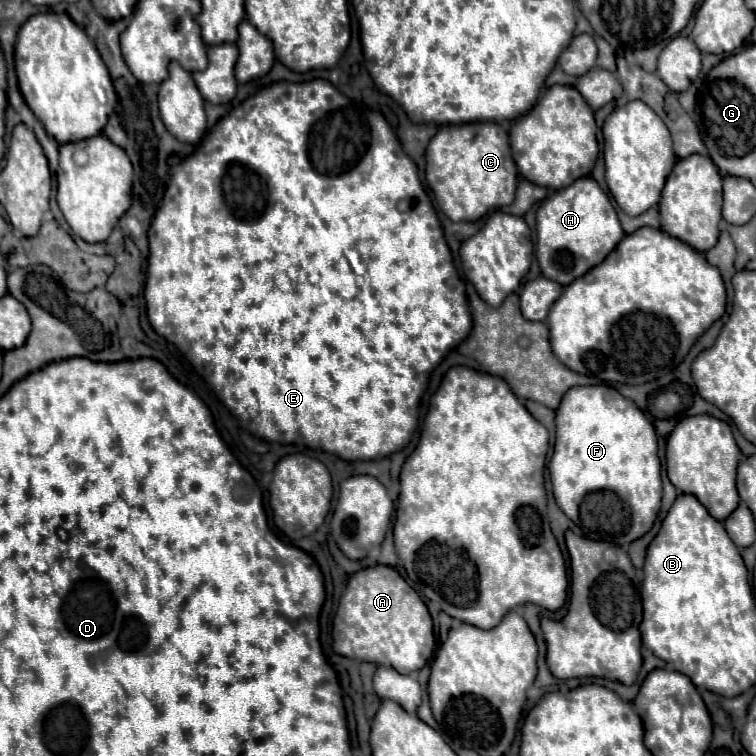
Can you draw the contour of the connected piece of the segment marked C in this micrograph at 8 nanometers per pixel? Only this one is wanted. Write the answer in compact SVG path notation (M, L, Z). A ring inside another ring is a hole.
M497 122L441 126L427 146L425 178L441 210L455 222L477 222L487 212L513 202L519 174L511 158L509 136Z

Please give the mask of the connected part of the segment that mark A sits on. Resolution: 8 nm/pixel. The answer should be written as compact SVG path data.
M371 566L353 574L333 620L333 650L339 656L397 668L401 674L421 670L435 650L433 622L419 594L391 566Z

